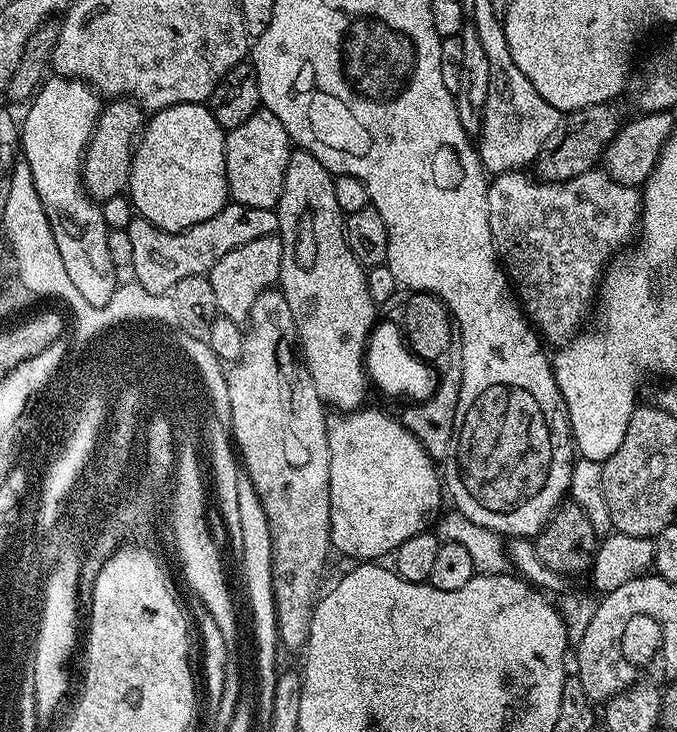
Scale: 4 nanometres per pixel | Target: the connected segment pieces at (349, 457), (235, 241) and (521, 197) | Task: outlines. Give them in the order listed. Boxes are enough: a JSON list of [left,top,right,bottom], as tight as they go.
[[328,407,442,562],[126,202,280,294],[489,170,642,346]]

